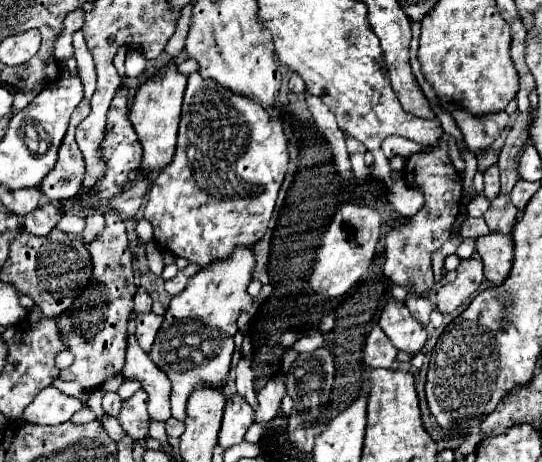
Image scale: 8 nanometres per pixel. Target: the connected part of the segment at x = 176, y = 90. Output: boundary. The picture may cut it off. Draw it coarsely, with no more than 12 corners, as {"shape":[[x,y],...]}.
{"shape":[[178,65],[148,77],[130,121],[156,175],[174,157],[186,81]]}

